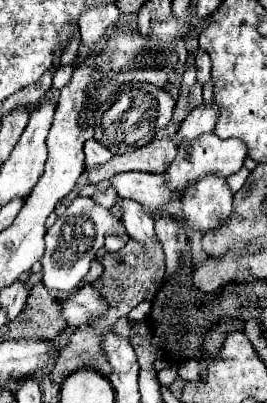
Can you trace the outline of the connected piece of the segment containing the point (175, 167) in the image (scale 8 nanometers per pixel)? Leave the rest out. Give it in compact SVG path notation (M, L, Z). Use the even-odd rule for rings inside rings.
M214 132L202 134L196 142L178 146L178 156L174 158L174 162L166 170L166 178L168 178L166 186L172 188L172 190L182 192L184 188L188 188L190 184L198 182L198 178L202 178L206 174L214 174L214 176L226 178L226 176L230 176L230 174L234 174L234 172L238 172L242 168L246 154L248 154L248 150L242 144L242 140L234 140L234 138L222 140Z

